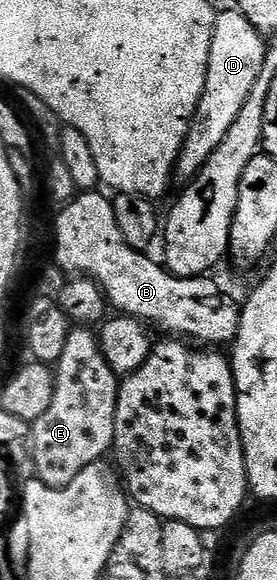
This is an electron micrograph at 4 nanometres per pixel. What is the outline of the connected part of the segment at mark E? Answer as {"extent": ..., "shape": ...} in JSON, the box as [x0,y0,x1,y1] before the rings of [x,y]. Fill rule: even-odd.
{"extent":[31,328,119,486],"shape":[[[89,328],[70,329],[67,344],[63,344],[63,356],[55,364],[55,392],[51,396],[51,408],[31,424],[33,430],[33,466],[37,469],[36,481],[48,486],[66,486],[83,472],[83,468],[102,461],[104,454],[113,449],[115,436],[115,408],[119,376],[109,365],[97,343],[97,334]]]}

